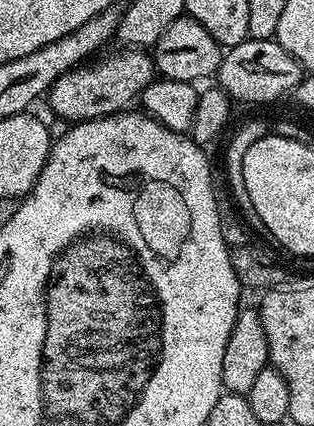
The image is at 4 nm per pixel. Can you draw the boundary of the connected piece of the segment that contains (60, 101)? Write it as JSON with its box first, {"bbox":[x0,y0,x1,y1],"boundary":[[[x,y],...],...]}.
{"bbox":[48,49,155,122],"boundary":[[[121,49],[119,53],[100,59],[71,69],[55,80],[48,90],[50,107],[67,122],[91,121],[122,112],[134,98],[142,96],[145,87],[155,79],[154,58],[144,50]]]}

